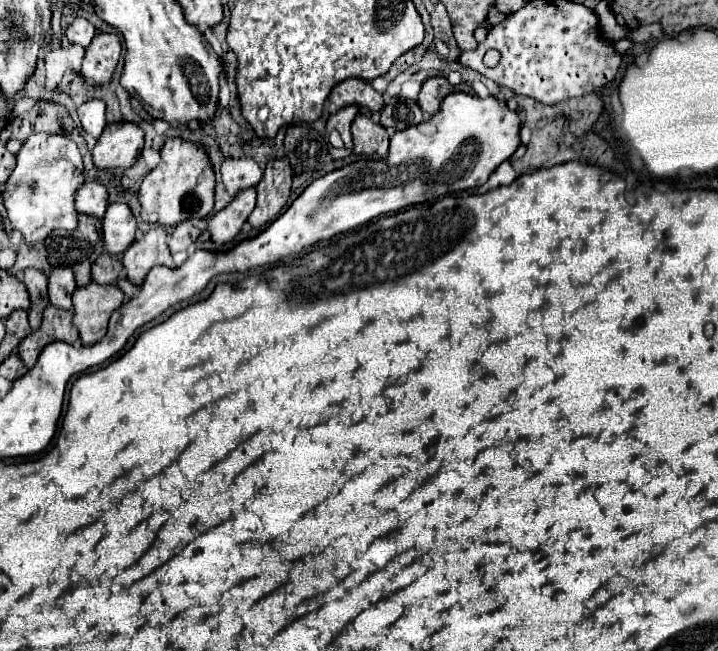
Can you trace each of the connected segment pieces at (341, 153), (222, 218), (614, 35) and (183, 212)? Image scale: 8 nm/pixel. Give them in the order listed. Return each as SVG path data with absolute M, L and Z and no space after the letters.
M350 105L350 107L344 107L344 109L338 109L336 113L330 115L328 119L328 131L338 131L342 141L344 141L344 147L342 149L330 149L328 153L334 157L334 159L344 159L352 153L352 137L350 137L350 125L352 125L352 119L358 115L358 107Z
M254 187L238 193L228 207L224 207L222 211L218 211L208 221L210 239L216 245L224 245L224 243L232 241L240 233L242 225L246 223L248 215L252 213L254 205L256 205L256 189Z
M600 1L600 3L594 7L594 15L598 17L598 25L600 25L600 29L602 29L602 33L604 33L606 39L618 41L626 37L628 29L616 25L616 19L614 19L614 13L612 13L608 1Z
M178 137L166 139L166 143L162 147L160 165L156 169L152 169L142 181L140 203L142 203L142 219L144 221L148 215L148 221L152 217L154 223L162 223L162 225L178 225L180 223L170 239L172 253L186 251L198 241L200 229L194 227L190 221L208 217L208 213L214 207L214 185L216 185L216 181L214 181L214 171L212 171L210 159L208 159L206 151L200 149L200 145L182 141Z

